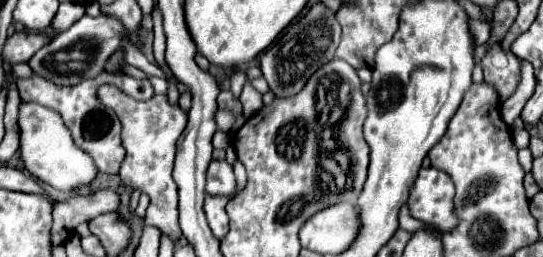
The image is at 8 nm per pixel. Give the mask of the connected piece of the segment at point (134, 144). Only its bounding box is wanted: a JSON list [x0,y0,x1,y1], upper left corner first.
[98,85,186,241]

